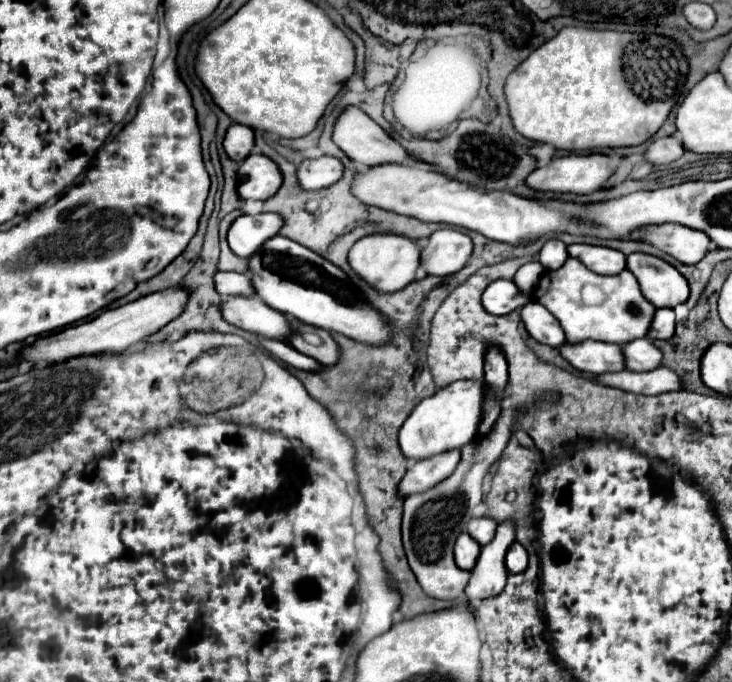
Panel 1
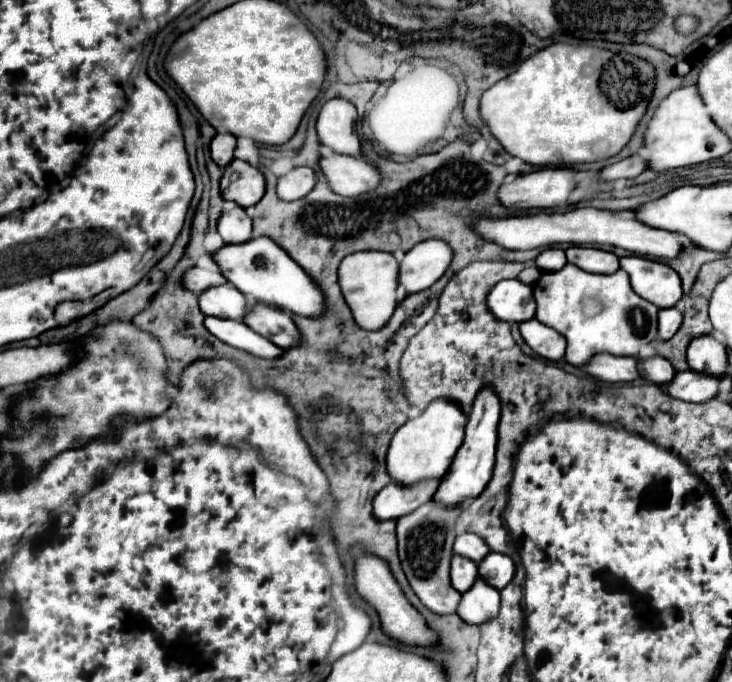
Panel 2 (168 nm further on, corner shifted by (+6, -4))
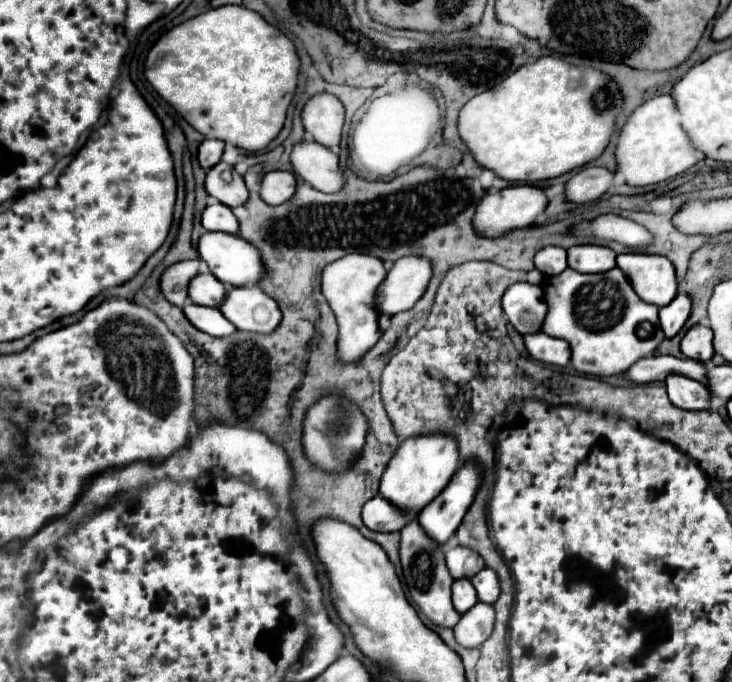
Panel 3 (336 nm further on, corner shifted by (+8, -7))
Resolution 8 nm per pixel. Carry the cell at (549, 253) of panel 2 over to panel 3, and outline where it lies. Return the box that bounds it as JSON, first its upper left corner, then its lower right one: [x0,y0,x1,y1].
[534,247,568,277]

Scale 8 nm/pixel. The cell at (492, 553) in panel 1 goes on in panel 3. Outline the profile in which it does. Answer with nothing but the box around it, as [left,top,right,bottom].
[454,603,494,649]

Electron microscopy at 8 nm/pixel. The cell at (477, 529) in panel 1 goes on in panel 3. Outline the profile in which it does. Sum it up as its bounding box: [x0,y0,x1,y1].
[446,547,484,579]

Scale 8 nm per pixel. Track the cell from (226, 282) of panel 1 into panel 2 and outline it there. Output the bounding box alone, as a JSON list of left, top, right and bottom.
[184,266,226,294]

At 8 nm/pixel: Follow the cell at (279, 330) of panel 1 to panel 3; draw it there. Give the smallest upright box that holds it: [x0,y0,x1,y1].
[188,273,226,307]

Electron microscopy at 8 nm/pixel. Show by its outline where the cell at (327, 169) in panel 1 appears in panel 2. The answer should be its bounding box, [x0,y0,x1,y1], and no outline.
[278,166,316,200]

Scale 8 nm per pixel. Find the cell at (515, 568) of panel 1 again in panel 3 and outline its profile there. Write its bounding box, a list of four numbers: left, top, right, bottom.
[470,569,500,605]

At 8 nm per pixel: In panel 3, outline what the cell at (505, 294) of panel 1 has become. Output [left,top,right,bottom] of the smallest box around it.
[502,283,548,335]

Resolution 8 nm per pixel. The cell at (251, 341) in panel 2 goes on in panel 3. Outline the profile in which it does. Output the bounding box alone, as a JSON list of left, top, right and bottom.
[182,303,236,337]

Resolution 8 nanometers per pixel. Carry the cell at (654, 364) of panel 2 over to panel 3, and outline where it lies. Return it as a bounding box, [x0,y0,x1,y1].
[666,375,710,409]

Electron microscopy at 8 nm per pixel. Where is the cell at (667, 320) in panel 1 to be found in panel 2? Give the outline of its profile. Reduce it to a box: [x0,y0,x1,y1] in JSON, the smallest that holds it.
[658,308,682,340]

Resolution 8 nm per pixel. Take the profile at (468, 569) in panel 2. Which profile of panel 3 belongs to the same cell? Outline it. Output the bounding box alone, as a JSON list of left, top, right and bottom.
[452,581,478,615]

